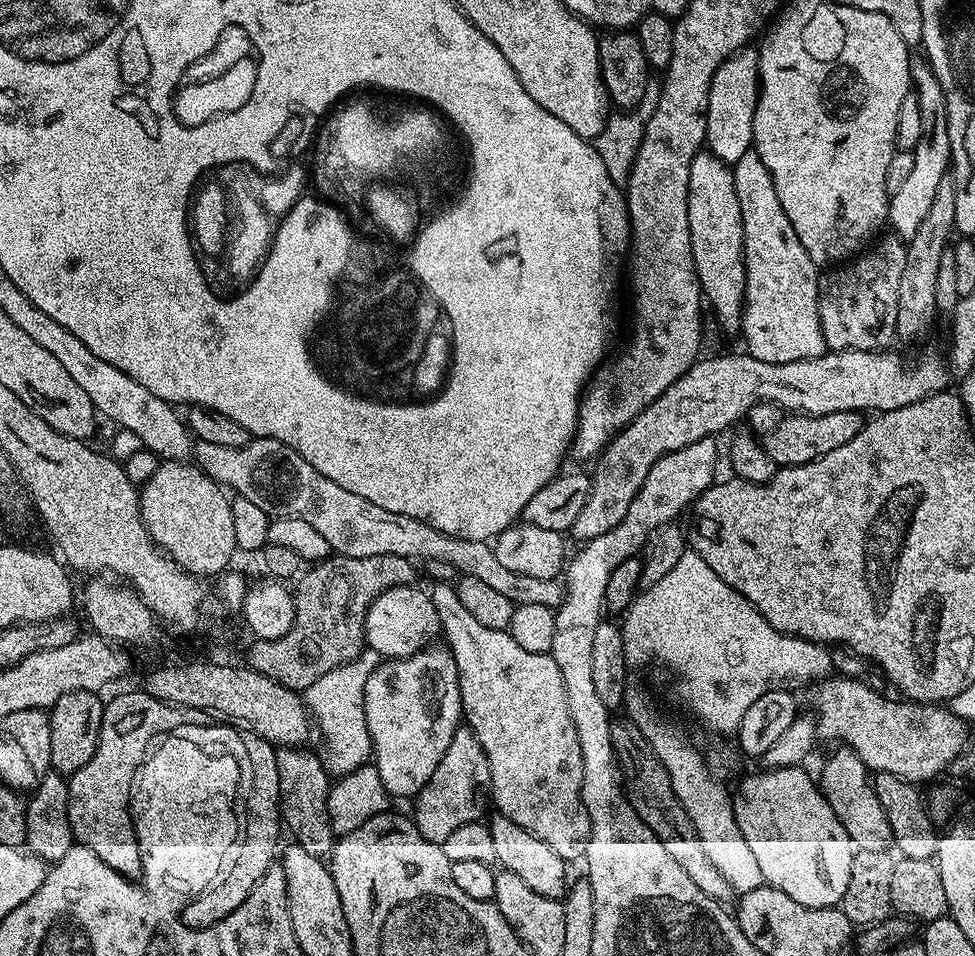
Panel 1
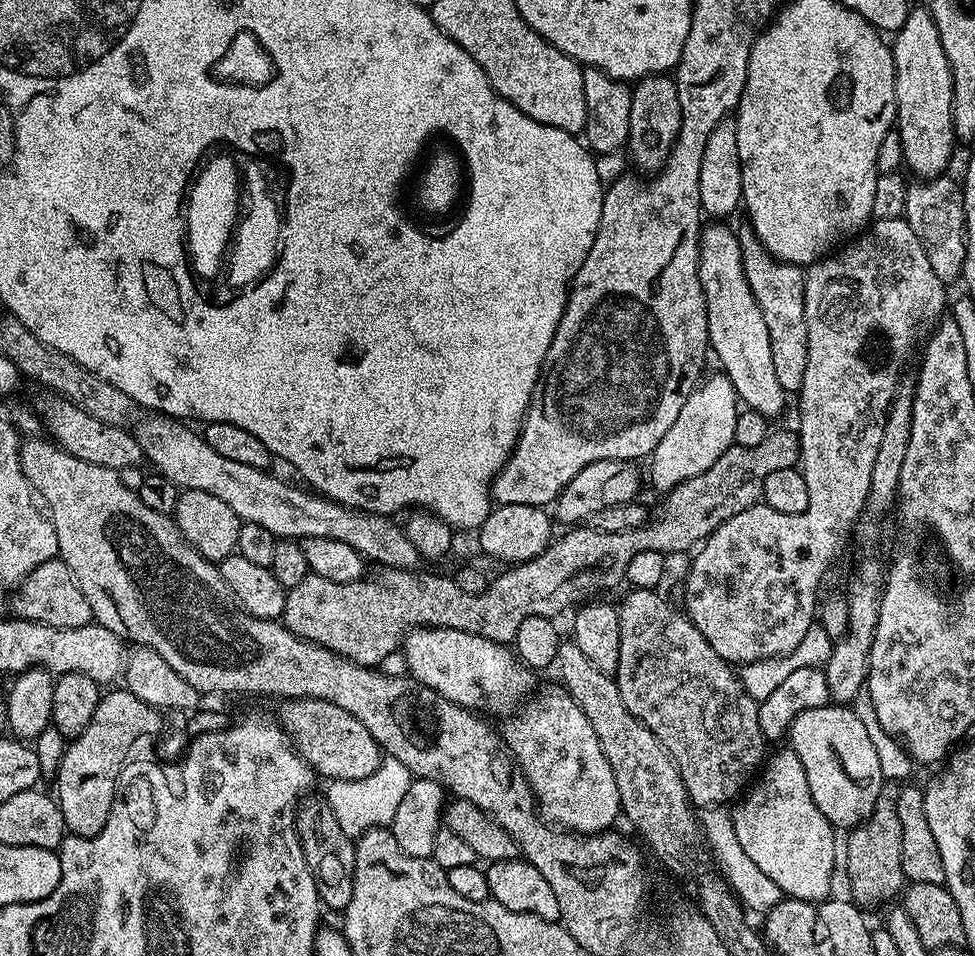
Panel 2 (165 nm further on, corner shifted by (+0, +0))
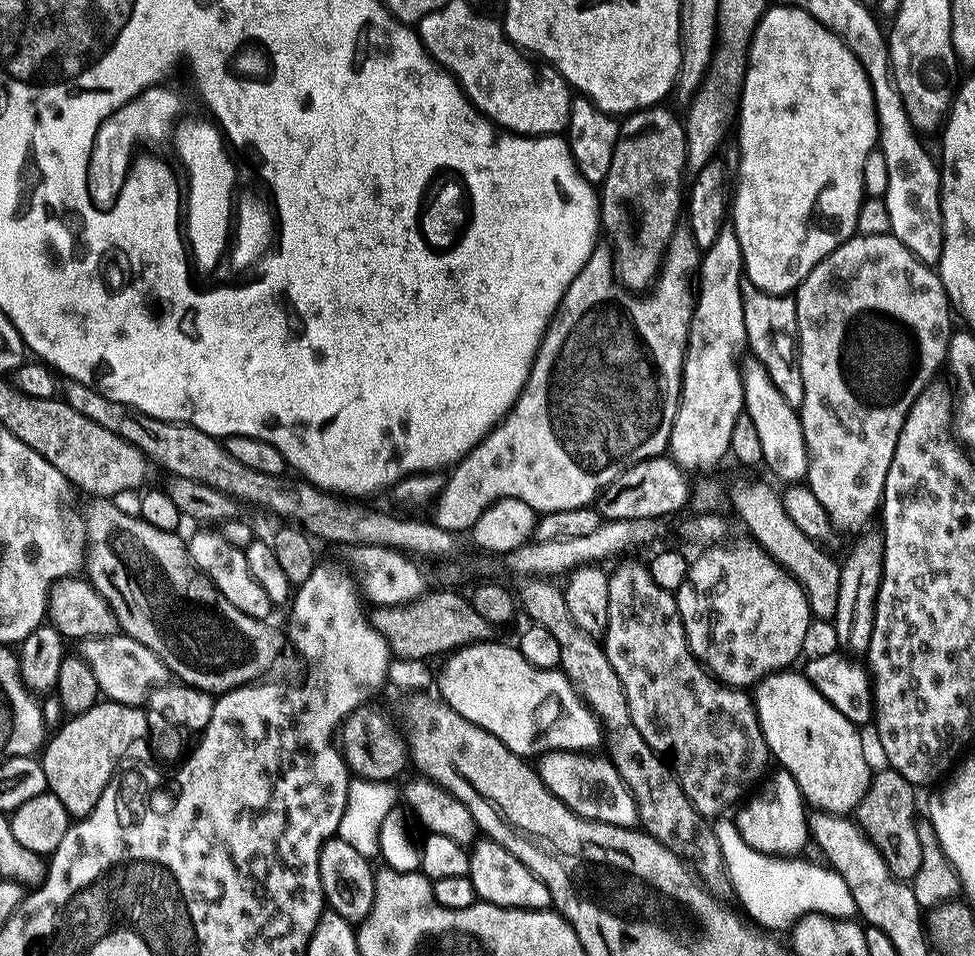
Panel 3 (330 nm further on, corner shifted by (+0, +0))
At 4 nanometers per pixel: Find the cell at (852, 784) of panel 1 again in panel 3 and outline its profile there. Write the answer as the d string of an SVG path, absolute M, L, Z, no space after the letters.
M796 670L765 676L755 685L754 703L771 759L798 782L805 801L822 812L855 813L874 775L866 764L861 729L826 702L807 676Z

